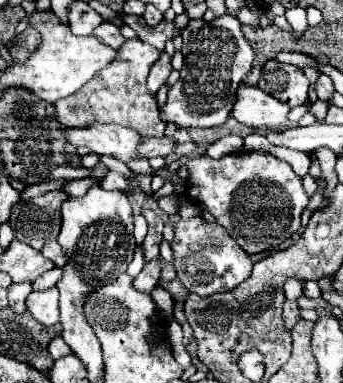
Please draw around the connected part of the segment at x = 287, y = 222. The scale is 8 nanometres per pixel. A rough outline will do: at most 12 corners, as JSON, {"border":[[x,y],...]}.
{"border":[[272,154],[200,156],[186,194],[248,254],[300,230],[302,180]]}

